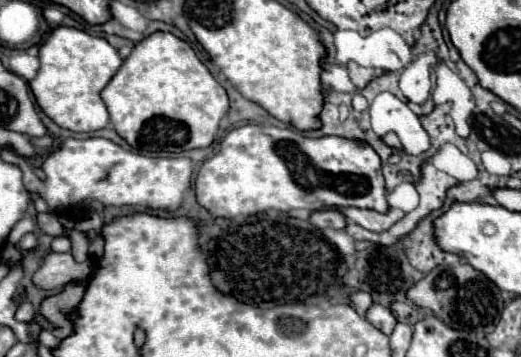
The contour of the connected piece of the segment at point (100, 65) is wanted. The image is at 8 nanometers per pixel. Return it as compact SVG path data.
M57 27L39 49L39 61L41 69L29 87L49 119L77 133L89 133L109 125L109 113L99 93L123 65L123 59L105 39L75 27Z

